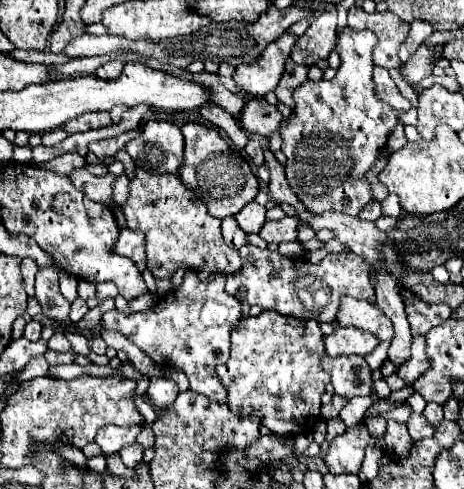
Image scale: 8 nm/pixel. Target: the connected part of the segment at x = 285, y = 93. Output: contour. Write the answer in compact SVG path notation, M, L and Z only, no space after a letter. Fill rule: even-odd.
M292 59L286 61L286 71L276 87L276 95L278 95L278 101L282 101L284 105L288 105L290 109L294 107L294 99L292 99L292 93L296 87L300 87L304 81L308 81L308 67L306 65L298 65L294 63Z

